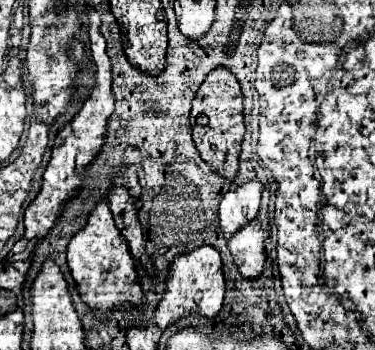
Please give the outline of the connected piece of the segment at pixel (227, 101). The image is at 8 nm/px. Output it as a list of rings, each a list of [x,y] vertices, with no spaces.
[[[217,66],[213,72],[207,74],[205,82],[199,86],[191,108],[191,132],[201,158],[221,176],[233,180],[237,174],[237,158],[245,136],[245,124],[243,124],[243,92],[229,68]]]

